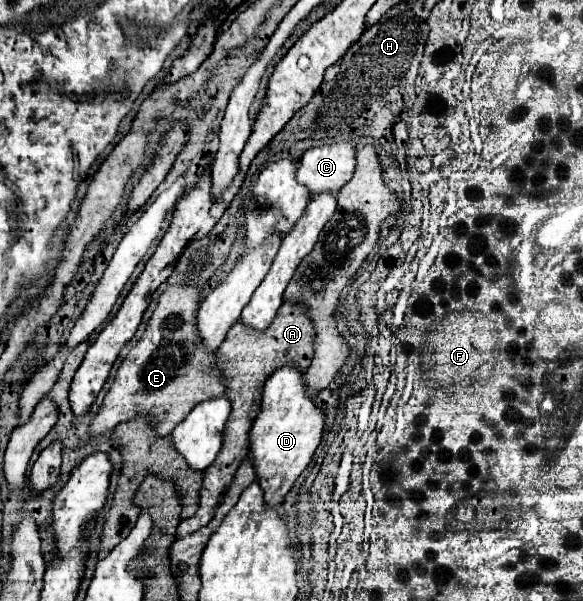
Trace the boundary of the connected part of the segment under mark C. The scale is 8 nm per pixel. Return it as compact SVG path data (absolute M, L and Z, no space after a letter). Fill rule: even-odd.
M334 142L310 148L298 162L298 182L310 188L310 194L340 190L356 168L356 148L350 142Z

